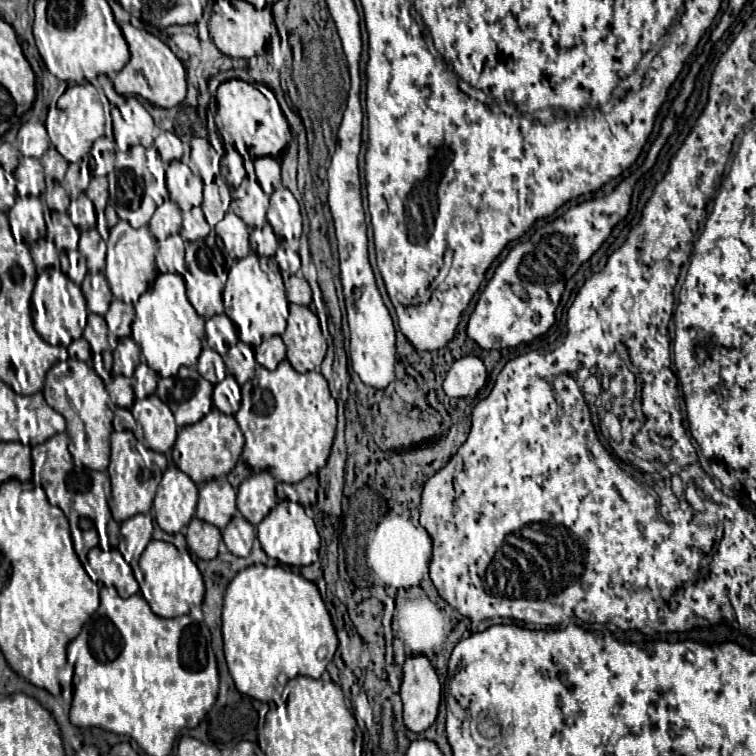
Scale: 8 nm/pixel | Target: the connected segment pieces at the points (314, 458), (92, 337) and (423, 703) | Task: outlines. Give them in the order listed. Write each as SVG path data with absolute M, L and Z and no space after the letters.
M282 360L274 372L256 366L256 378L242 386L242 402L234 418L246 438L242 460L252 472L272 468L276 482L296 484L328 462L336 434L336 400L318 372L300 374L288 360Z
M88 314L86 330L83 330L82 336L90 342L92 366L108 382L110 380L110 370L106 370L104 354L110 352L110 344L108 344L108 326L105 319L98 314Z
M412 654L406 658L400 696L404 702L406 728L416 734L428 730L434 724L440 706L440 682L428 656Z

